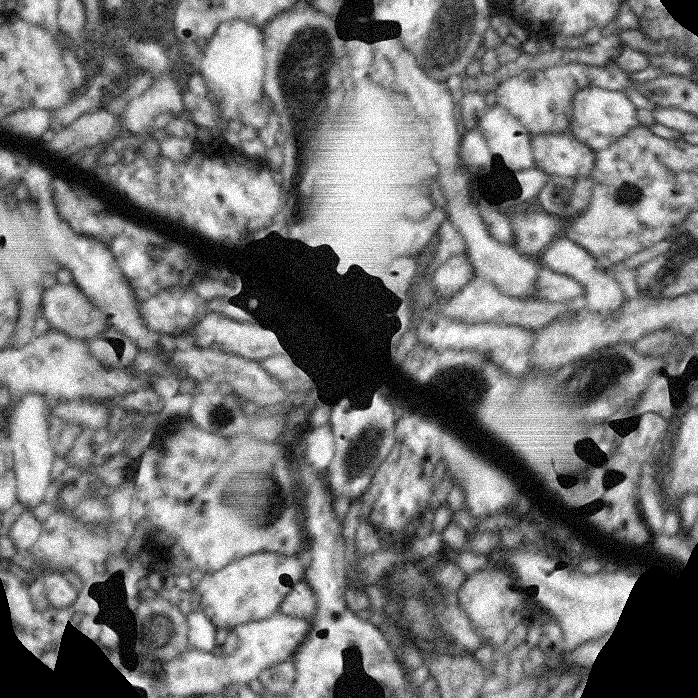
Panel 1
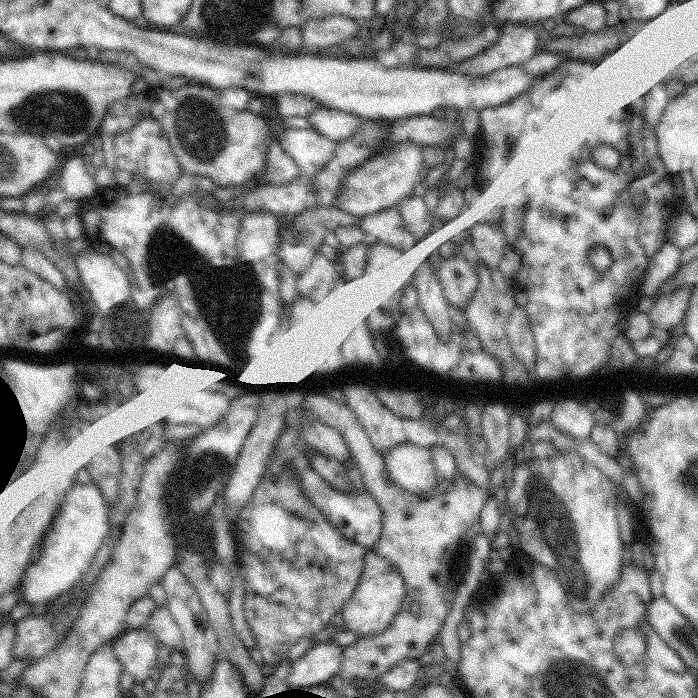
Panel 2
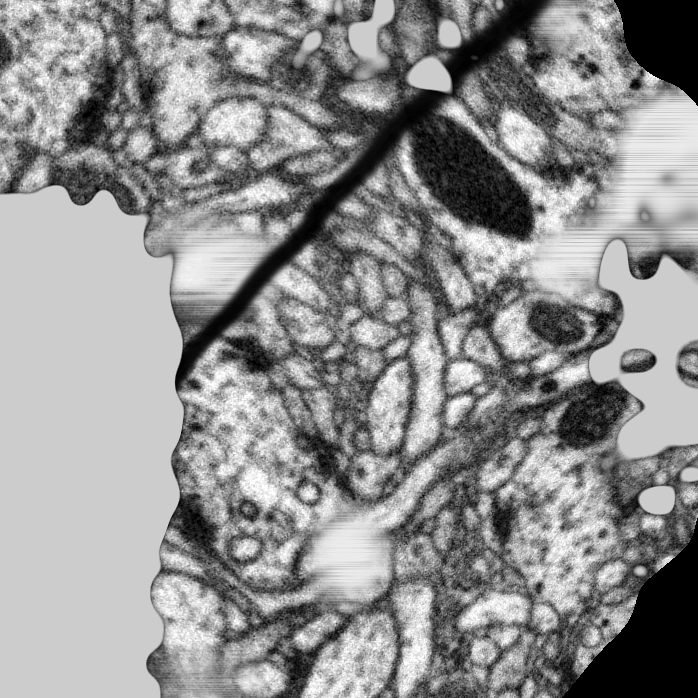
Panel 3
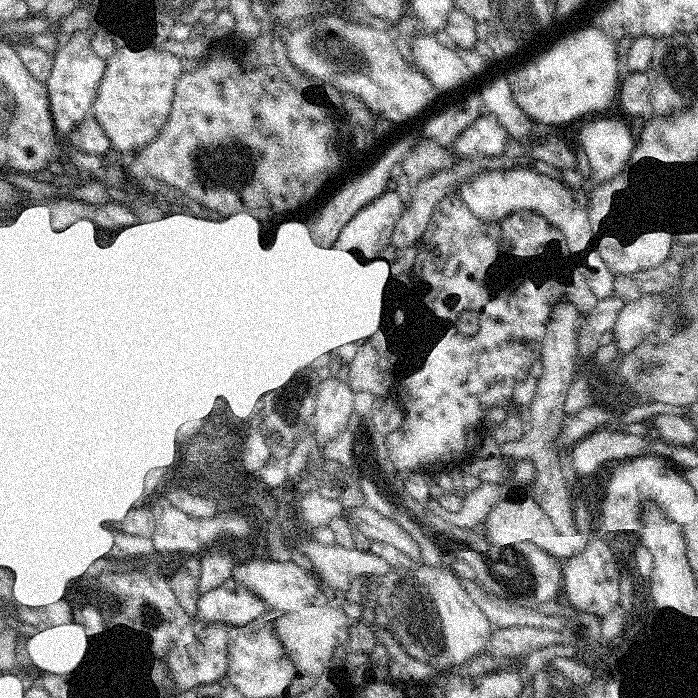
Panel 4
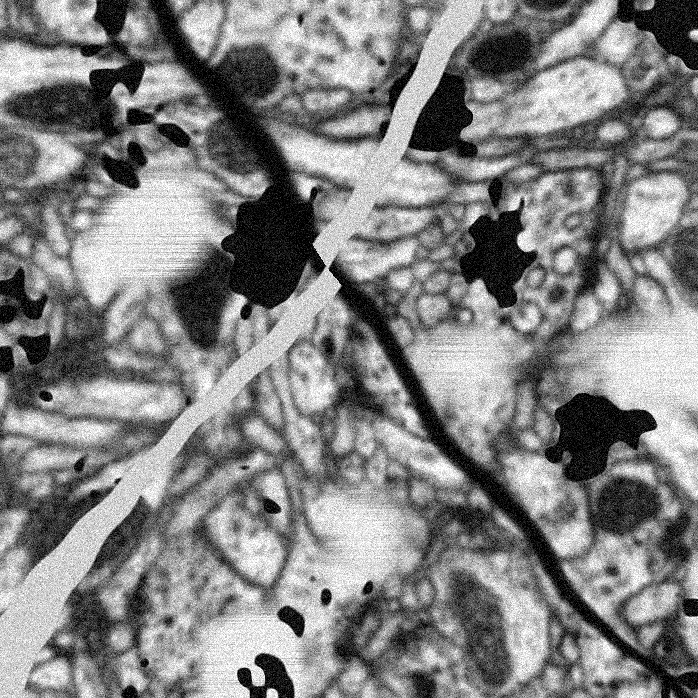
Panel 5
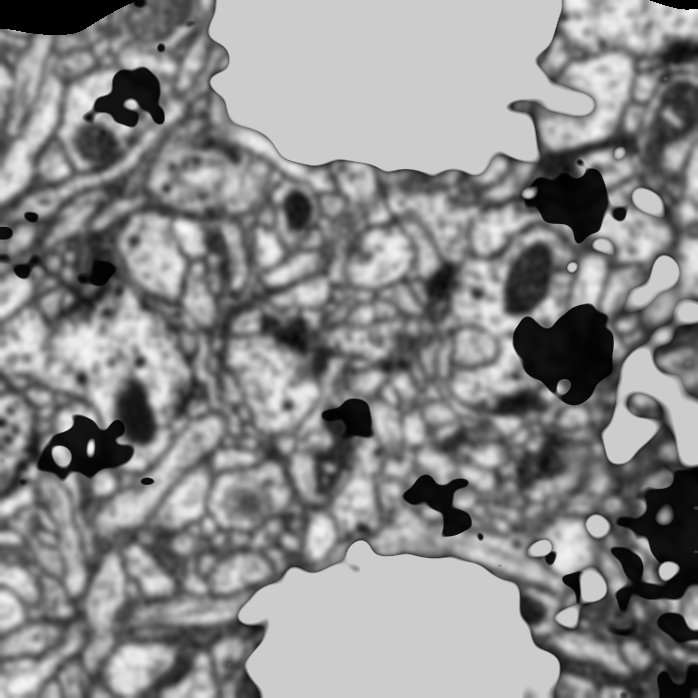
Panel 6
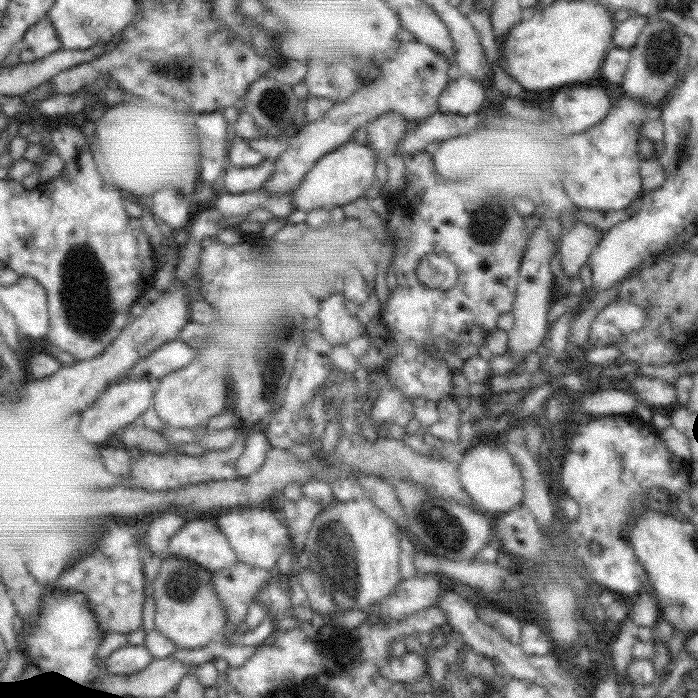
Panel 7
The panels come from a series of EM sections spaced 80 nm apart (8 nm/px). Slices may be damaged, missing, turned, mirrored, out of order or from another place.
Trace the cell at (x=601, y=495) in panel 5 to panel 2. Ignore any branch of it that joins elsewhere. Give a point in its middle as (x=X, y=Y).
(x=688, y=541)

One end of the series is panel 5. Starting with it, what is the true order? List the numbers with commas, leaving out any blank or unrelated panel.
5, 2, 3, 1, 4, 7, 6

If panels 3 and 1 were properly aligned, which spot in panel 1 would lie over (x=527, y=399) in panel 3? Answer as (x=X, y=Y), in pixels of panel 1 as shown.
(x=285, y=432)

